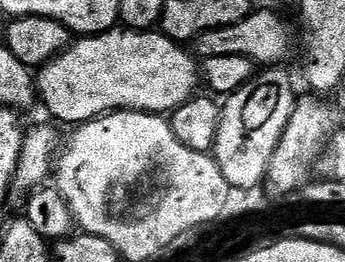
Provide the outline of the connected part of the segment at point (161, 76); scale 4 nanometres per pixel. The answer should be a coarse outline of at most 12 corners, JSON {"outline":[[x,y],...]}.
{"outline":[[163,33],[77,38],[39,68],[39,102],[89,123],[171,113],[198,63]]}

